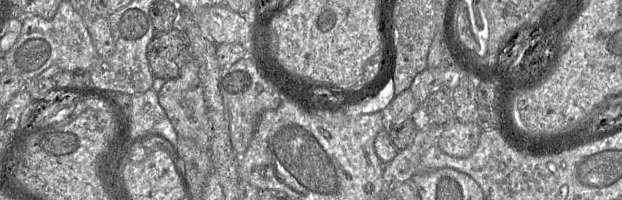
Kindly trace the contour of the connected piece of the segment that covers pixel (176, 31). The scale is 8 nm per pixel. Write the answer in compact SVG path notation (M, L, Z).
M180 27L156 33L147 46L147 60L155 78L178 78L189 59L188 39Z

